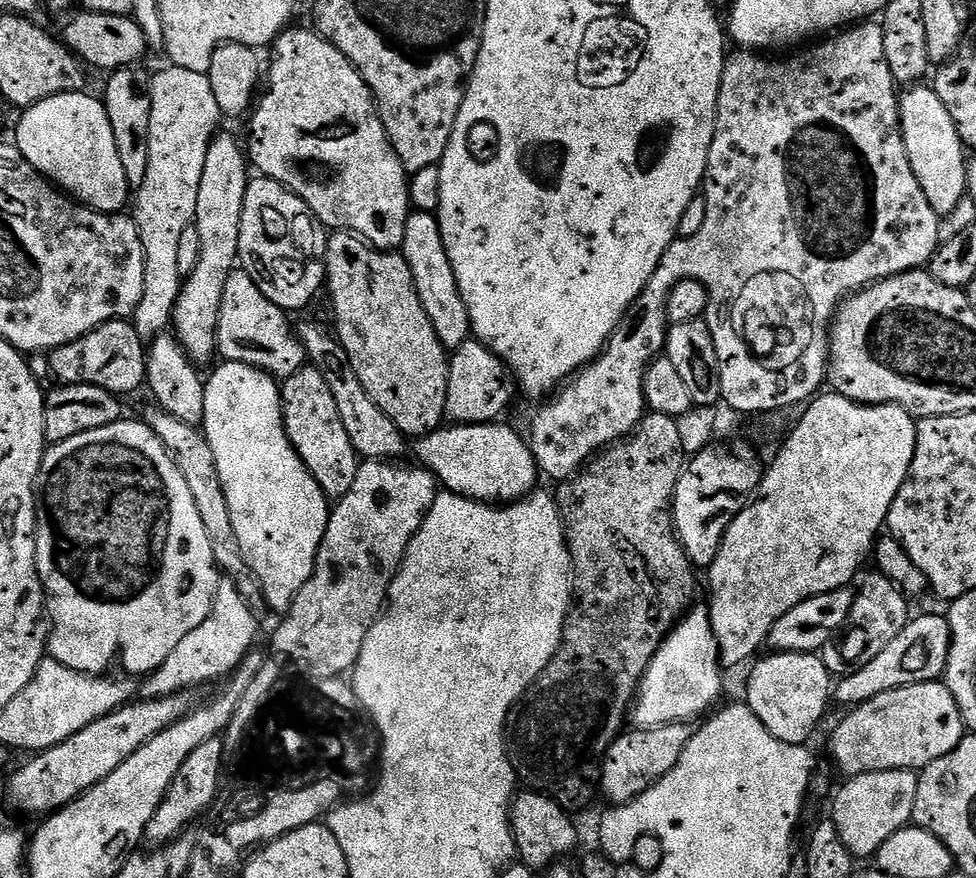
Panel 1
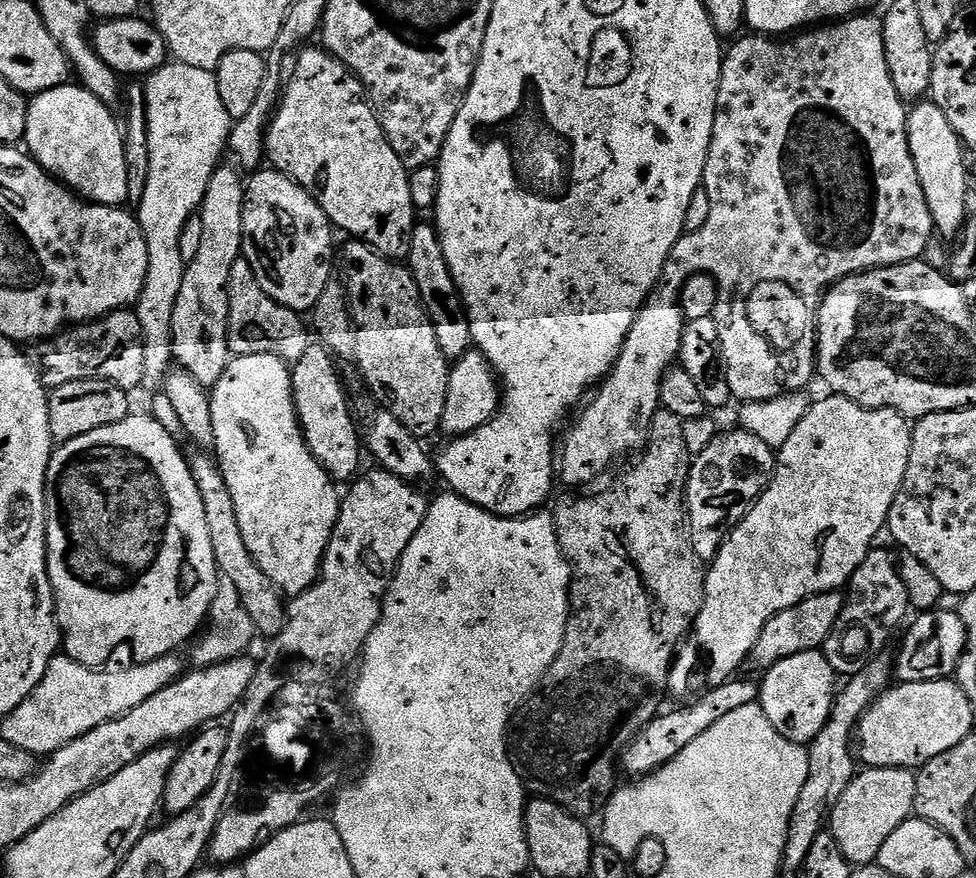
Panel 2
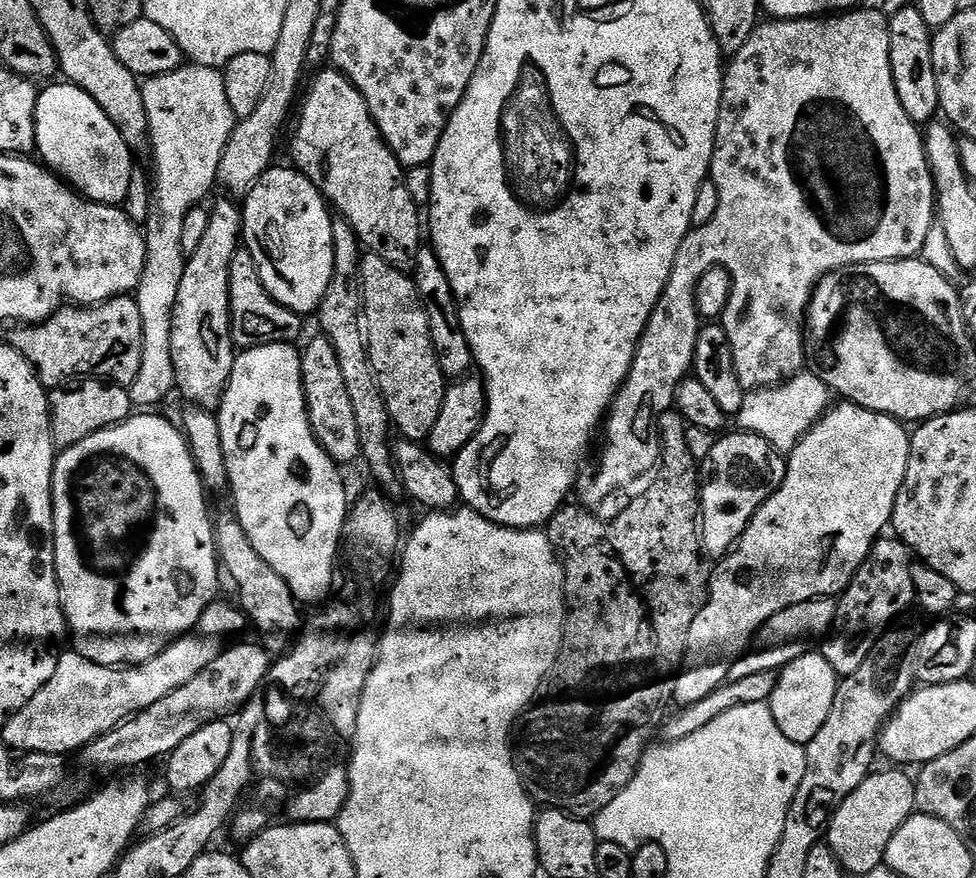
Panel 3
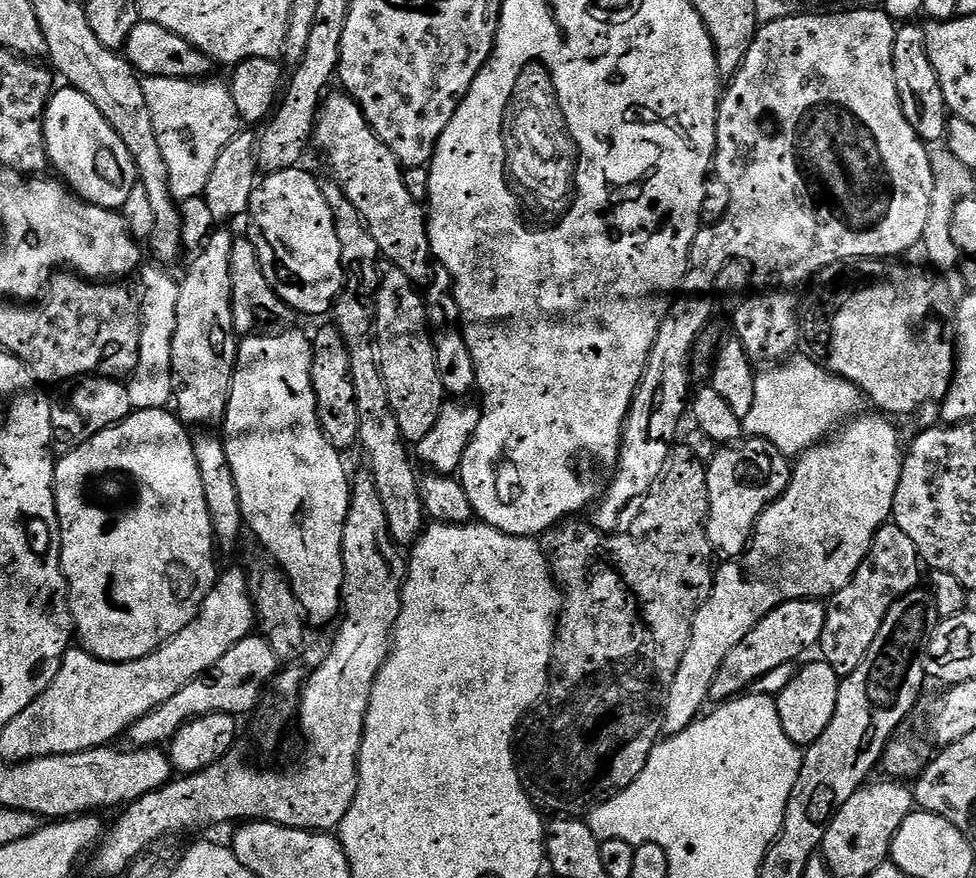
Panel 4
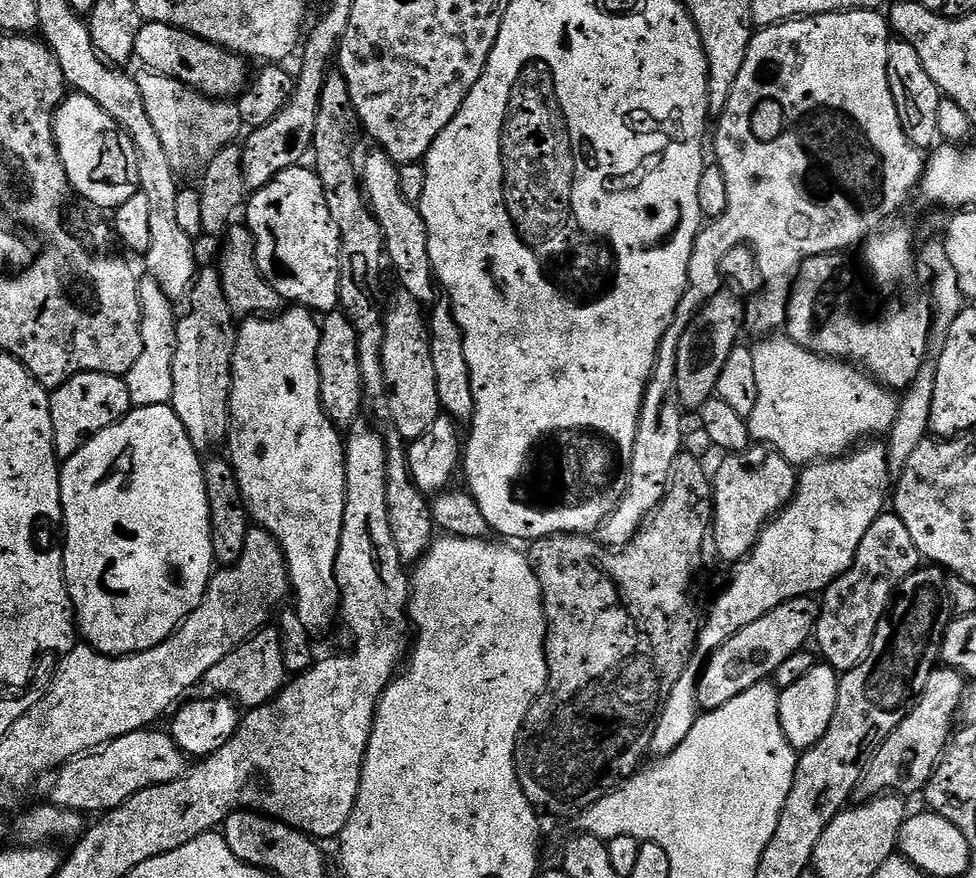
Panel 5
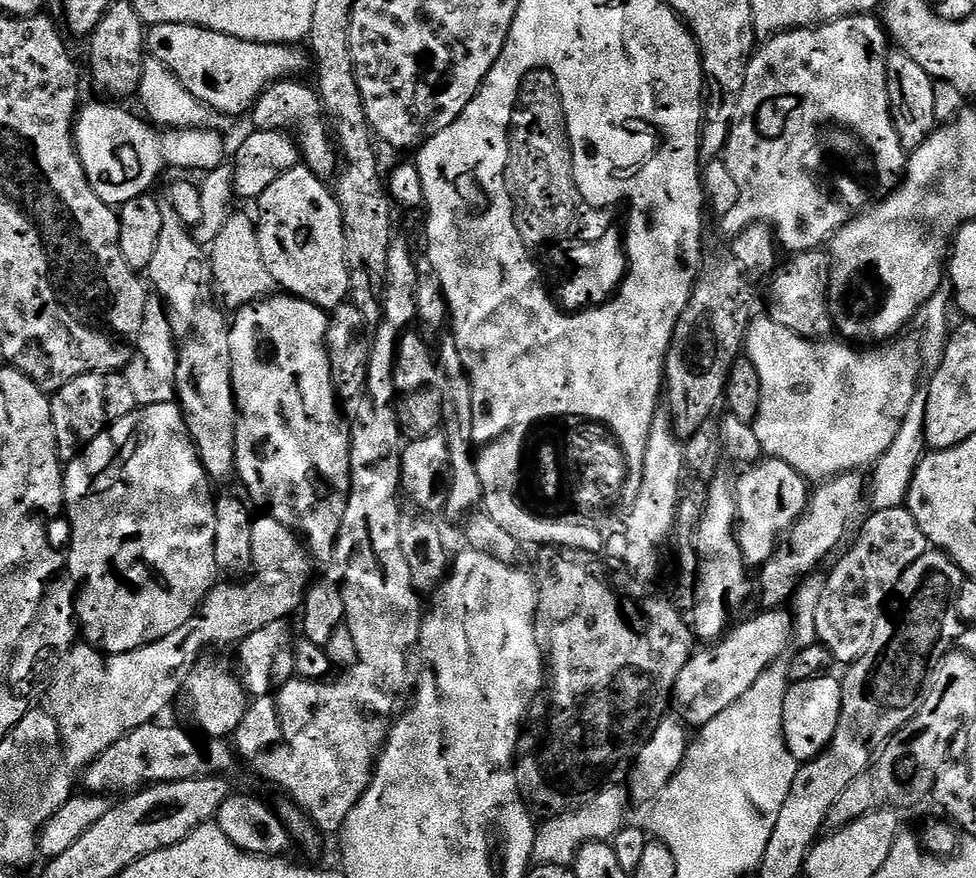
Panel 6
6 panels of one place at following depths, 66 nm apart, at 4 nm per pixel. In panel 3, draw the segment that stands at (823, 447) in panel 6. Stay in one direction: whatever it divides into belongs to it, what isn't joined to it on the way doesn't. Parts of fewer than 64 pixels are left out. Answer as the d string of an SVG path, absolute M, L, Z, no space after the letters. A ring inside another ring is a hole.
M808 370L801 371L791 380L786 380L775 387L749 391L742 402L742 410L738 417L739 427L743 431L766 438L766 442L770 442L777 452L787 454L794 450L797 442L828 411L828 396L830 397L830 390L820 381L819 376Z

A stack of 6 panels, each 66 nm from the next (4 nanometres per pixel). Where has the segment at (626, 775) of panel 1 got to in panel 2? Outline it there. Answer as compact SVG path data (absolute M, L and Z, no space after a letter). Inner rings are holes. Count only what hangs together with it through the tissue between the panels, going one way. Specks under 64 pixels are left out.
M733 678L727 680L725 684L709 687L707 689L709 692L705 696L698 697L693 704L688 704L685 708L676 708L673 712L664 710L657 714L649 724L641 728L640 733L632 739L632 743L625 748L622 757L623 771L625 768L632 778L649 776L662 766L666 766L666 762L682 754L682 750L686 750L686 746L690 746L690 742L698 738L698 734L706 734L706 730L710 730L714 722L726 718L726 714L730 714L733 710L742 710L742 706L757 703L760 699L759 683L755 679L753 681L740 679Z

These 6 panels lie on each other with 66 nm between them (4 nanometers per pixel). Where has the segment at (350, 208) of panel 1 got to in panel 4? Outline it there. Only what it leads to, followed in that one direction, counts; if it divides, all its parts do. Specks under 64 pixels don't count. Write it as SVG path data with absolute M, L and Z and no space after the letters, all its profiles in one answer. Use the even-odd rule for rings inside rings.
M332 90L323 97L316 117L315 147L324 151L332 167L335 183L350 198L354 210L364 219L381 257L398 266L414 282L429 279L434 257L428 237L428 218L421 201L410 198L404 168L394 154L376 137L356 101L343 90Z

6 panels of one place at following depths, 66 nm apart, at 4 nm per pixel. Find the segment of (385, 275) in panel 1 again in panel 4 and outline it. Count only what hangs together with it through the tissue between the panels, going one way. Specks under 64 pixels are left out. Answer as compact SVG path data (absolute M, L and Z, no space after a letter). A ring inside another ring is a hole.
M388 264L385 269L380 272L380 284L376 288L376 357L386 382L386 394L390 394L394 418L398 418L400 435L409 445L415 446L434 430L446 393L442 378L438 378L424 297L419 291L416 293L417 285L406 278L398 266Z

